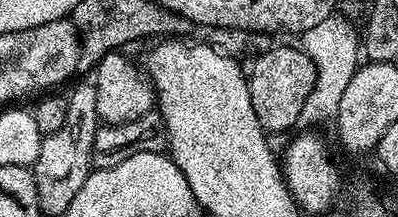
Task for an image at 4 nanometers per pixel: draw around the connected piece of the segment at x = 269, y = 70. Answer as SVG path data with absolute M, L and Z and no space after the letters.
M270 46L252 60L253 68L248 68L249 92L251 105L255 105L255 117L259 117L259 125L266 133L273 131L289 131L301 123L303 105L307 105L307 97L315 85L317 70L315 61L307 57L300 46L276 47Z

